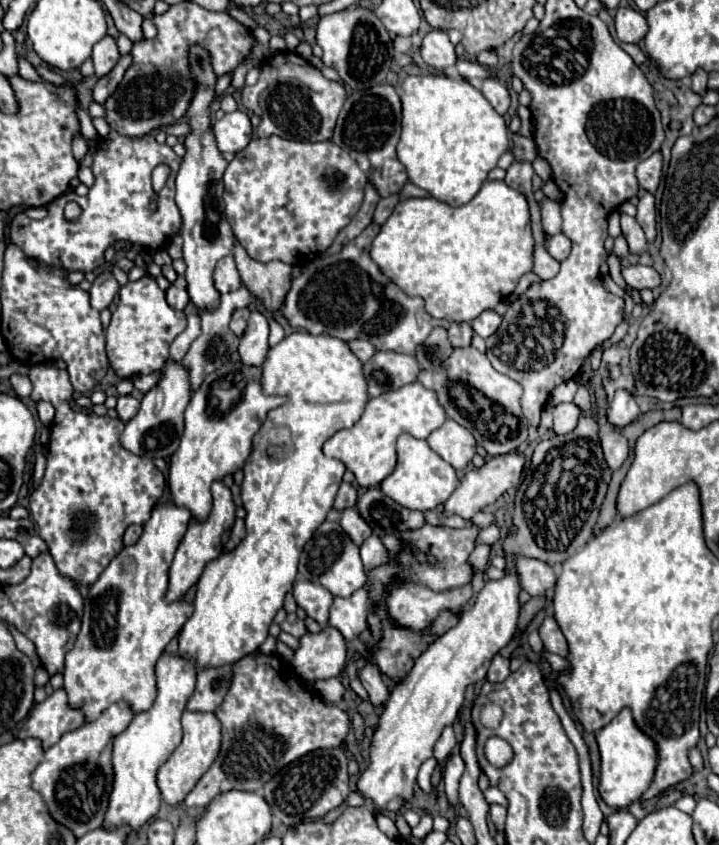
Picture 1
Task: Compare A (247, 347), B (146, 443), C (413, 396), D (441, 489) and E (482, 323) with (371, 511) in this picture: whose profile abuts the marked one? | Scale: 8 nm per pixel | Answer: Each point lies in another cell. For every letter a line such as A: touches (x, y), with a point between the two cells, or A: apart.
A: apart
B: apart
C: touches (370, 487)
D: touches (397, 502)
E: apart

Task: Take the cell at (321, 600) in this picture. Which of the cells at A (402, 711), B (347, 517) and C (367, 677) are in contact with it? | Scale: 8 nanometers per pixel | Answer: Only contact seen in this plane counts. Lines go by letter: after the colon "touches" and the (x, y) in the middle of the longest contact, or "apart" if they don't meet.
A: apart
B: apart
C: apart

